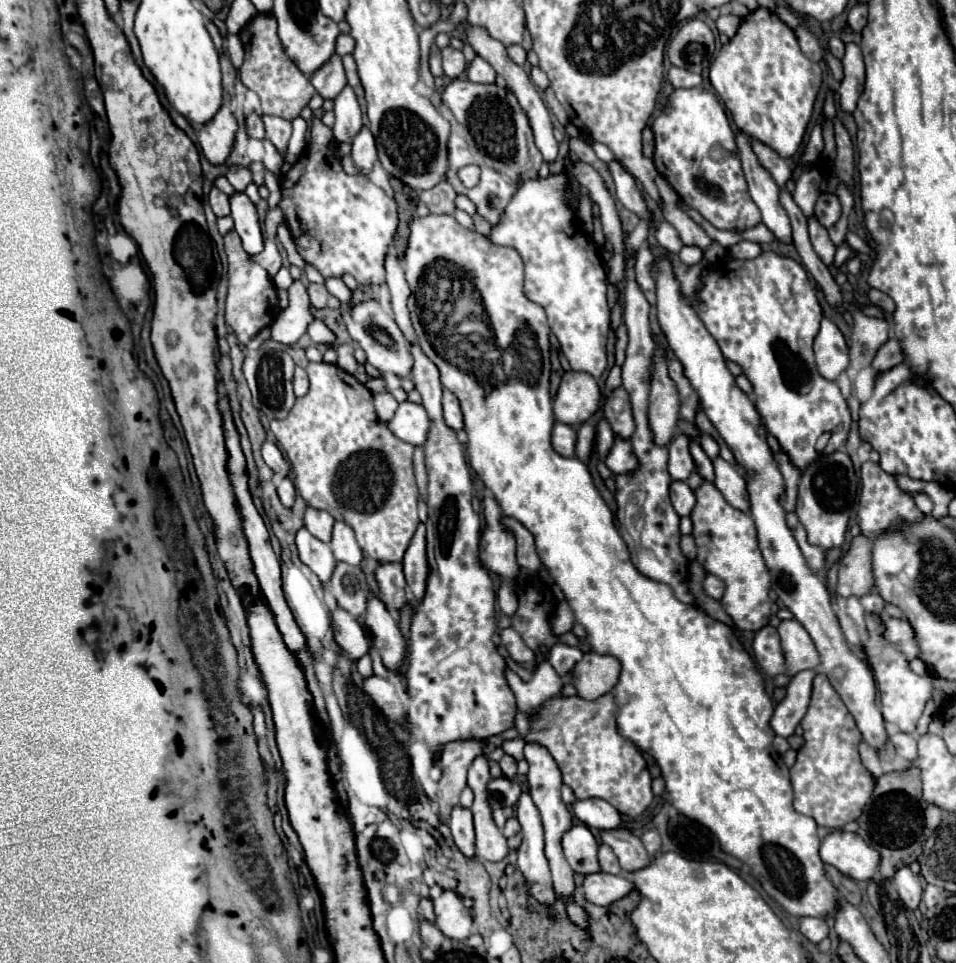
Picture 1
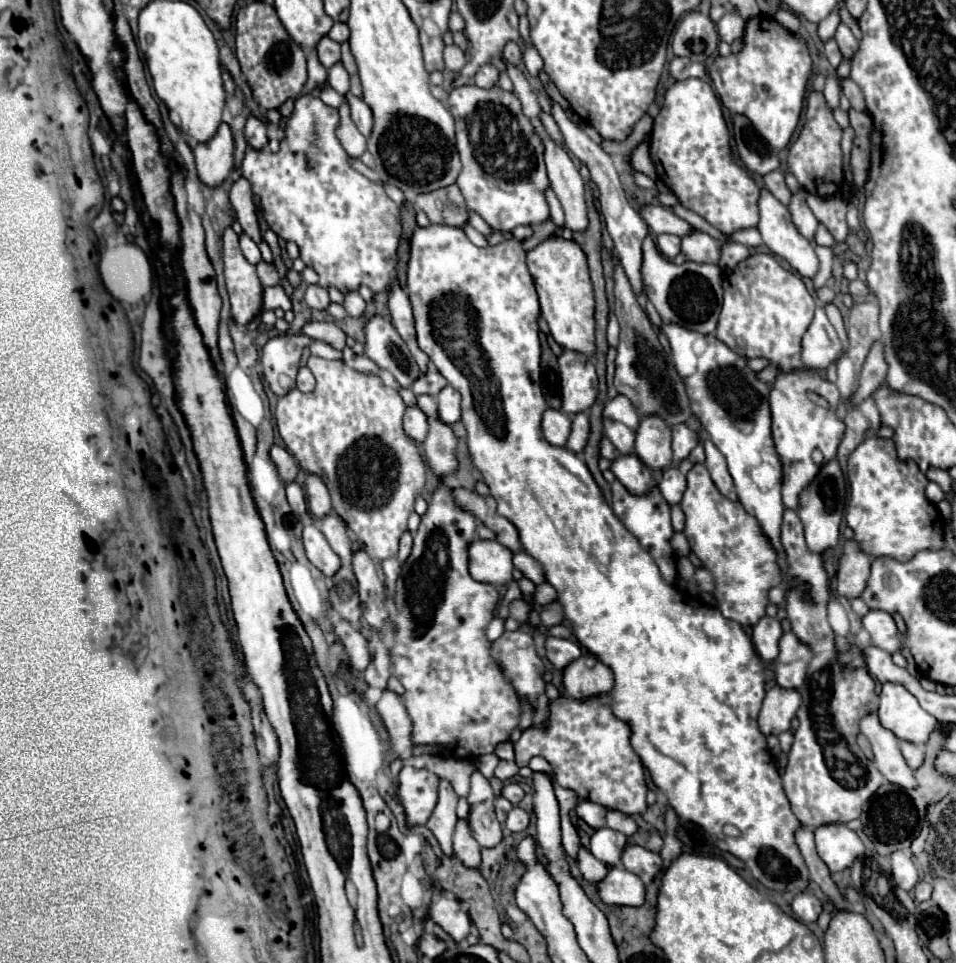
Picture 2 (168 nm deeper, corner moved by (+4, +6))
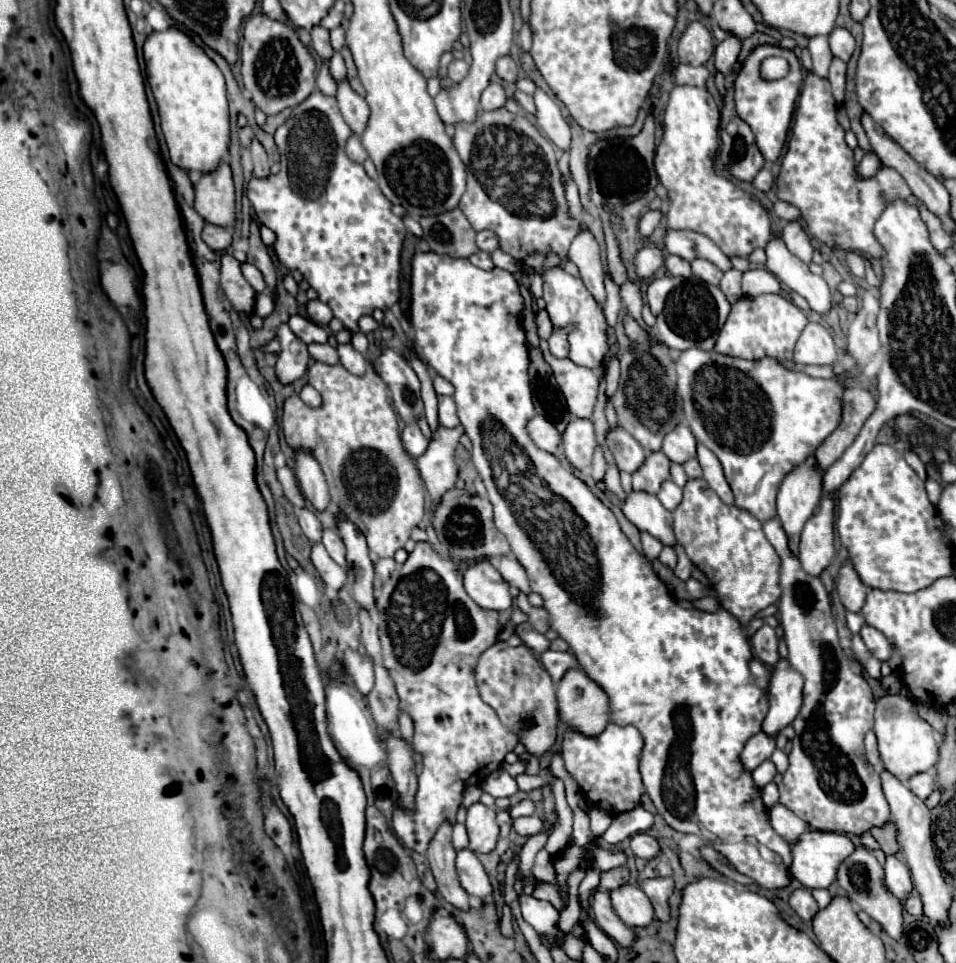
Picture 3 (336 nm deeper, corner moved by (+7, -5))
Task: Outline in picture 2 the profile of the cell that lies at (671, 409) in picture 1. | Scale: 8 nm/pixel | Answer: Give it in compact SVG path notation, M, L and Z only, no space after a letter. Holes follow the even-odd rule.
M641 418L635 454L651 470L663 470L671 464L671 428L663 422L663 418Z

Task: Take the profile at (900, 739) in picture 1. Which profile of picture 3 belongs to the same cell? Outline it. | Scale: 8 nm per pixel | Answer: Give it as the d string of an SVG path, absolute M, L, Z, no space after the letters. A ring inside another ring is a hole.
M918 773L906 785L908 785L908 789L912 789L912 793L916 793L916 797L920 797L924 801L930 797L930 793L936 787L932 773Z

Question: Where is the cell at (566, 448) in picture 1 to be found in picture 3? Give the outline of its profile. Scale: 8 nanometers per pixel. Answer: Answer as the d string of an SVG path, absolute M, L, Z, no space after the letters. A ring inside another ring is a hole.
M534 415L534 417L526 423L526 429L528 429L528 435L532 437L532 441L534 441L540 449L556 455L556 451L558 451L560 445L562 445L562 435L556 431L556 427L554 427L546 417Z

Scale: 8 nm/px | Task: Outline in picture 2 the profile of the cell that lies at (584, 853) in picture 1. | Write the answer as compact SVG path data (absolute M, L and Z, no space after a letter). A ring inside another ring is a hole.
M579 846L579 852L577 852L575 862L577 862L577 868L579 868L581 876L583 876L585 880L589 880L591 884L597 884L597 882L603 880L605 874L607 874L607 866L605 866L601 860L597 860L597 858L589 852L589 848L585 848L585 846Z

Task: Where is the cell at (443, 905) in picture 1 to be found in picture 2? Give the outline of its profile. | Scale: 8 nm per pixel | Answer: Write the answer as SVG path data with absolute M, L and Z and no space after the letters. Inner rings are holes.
M441 896L433 900L429 908L429 918L433 918L455 942L467 938L469 928L471 928L469 916L463 912L459 900L455 898Z

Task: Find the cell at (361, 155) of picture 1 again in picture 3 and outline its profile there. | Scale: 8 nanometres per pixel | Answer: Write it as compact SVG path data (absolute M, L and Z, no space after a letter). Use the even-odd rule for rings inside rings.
M344 79L344 81L338 83L336 99L338 99L338 107L342 111L342 117L346 119L346 123L350 125L350 129L356 135L362 135L362 131L366 129L366 123L368 123L368 115L370 115L370 109L366 105L364 97L360 97L350 87L350 83Z

